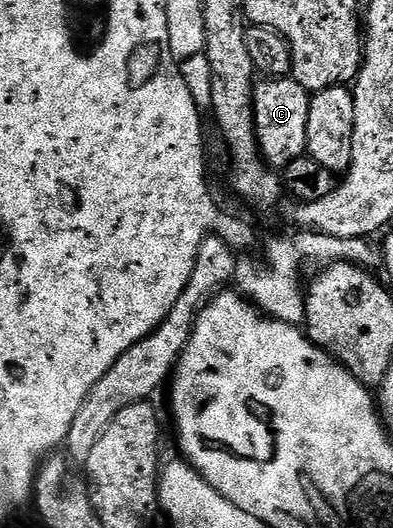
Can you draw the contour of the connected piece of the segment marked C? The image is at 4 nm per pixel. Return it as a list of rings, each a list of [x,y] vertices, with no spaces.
[[[288,78],[261,80],[253,88],[253,115],[257,125],[257,139],[261,155],[274,168],[284,168],[291,160],[307,154],[307,116],[309,115],[310,91]]]

